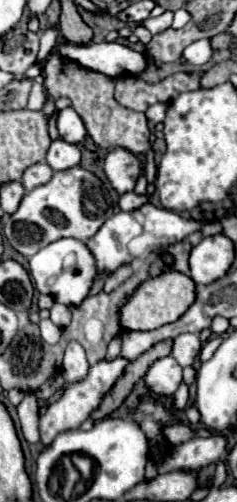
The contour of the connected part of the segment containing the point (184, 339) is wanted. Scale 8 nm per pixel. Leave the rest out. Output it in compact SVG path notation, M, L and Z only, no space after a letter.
M179 334L179 338L173 340L173 352L171 356L179 362L179 366L191 366L193 360L199 356L201 340L197 334Z

